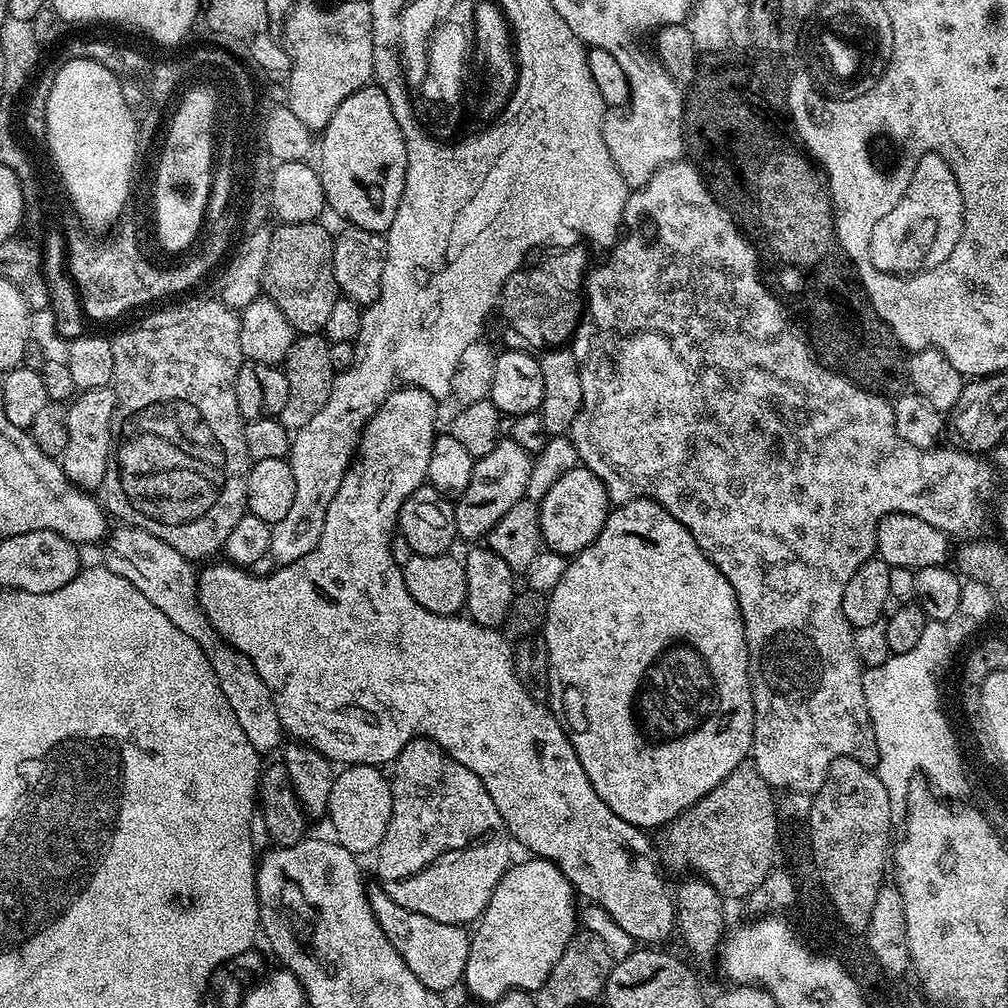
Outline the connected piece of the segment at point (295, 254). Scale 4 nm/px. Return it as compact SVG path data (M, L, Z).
M313 222L278 226L273 230L276 240L273 240L271 253L266 254L264 267L263 295L272 300L282 314L286 314L286 322L290 322L297 334L306 336L323 333L334 302L342 296L334 278L334 236L322 225Z

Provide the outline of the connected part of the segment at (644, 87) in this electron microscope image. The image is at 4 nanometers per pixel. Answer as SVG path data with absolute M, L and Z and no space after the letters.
M642 62L642 68L634 70L630 76L631 94L628 100L630 114L624 120L603 124L603 141L610 152L618 172L631 189L644 186L657 172L660 162L678 154L680 138L678 138L678 116L680 116L680 98L672 82L664 74L656 74L656 64Z

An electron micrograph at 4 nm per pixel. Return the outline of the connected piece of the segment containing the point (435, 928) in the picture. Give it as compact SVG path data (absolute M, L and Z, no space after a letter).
M378 886L368 888L368 901L374 910L374 918L378 918L378 926L382 926L382 934L390 938L390 946L402 954L402 962L414 970L414 978L422 982L432 992L447 993L447 988L459 985L464 979L466 958L470 954L470 932L467 927L446 922L434 922L434 918L426 918L426 914L414 914L394 902L386 890Z

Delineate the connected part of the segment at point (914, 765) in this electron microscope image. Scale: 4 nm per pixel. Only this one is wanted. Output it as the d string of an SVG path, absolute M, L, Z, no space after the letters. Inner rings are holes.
M929 620L926 630L922 630L922 638L911 650L906 650L906 654L891 654L881 665L869 667L864 672L864 693L868 717L872 723L874 748L880 751L880 761L874 764L874 770L882 786L886 786L886 794L890 794L892 815L896 818L905 815L908 788L919 770L927 769L928 775L939 784L939 788L947 789L948 792L957 789L958 782L961 782L952 736L949 735L948 727L945 727L936 699L936 677L947 663L949 654L954 652L952 632L948 628L951 627L943 620Z

